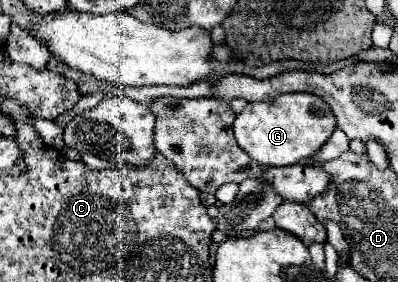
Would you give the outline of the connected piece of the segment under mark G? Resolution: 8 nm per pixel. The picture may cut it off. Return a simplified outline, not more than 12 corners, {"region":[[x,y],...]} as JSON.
{"region":[[283,93],[235,117],[259,165],[313,157],[335,127],[323,99]]}

